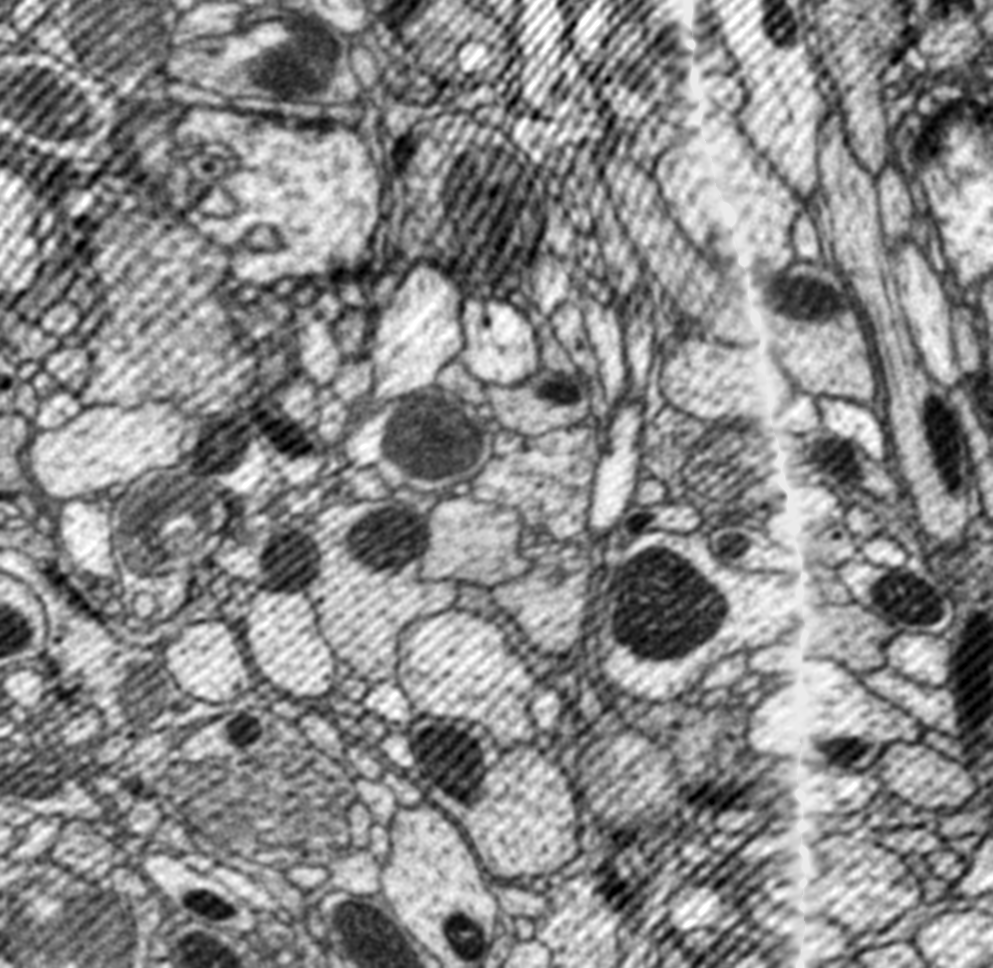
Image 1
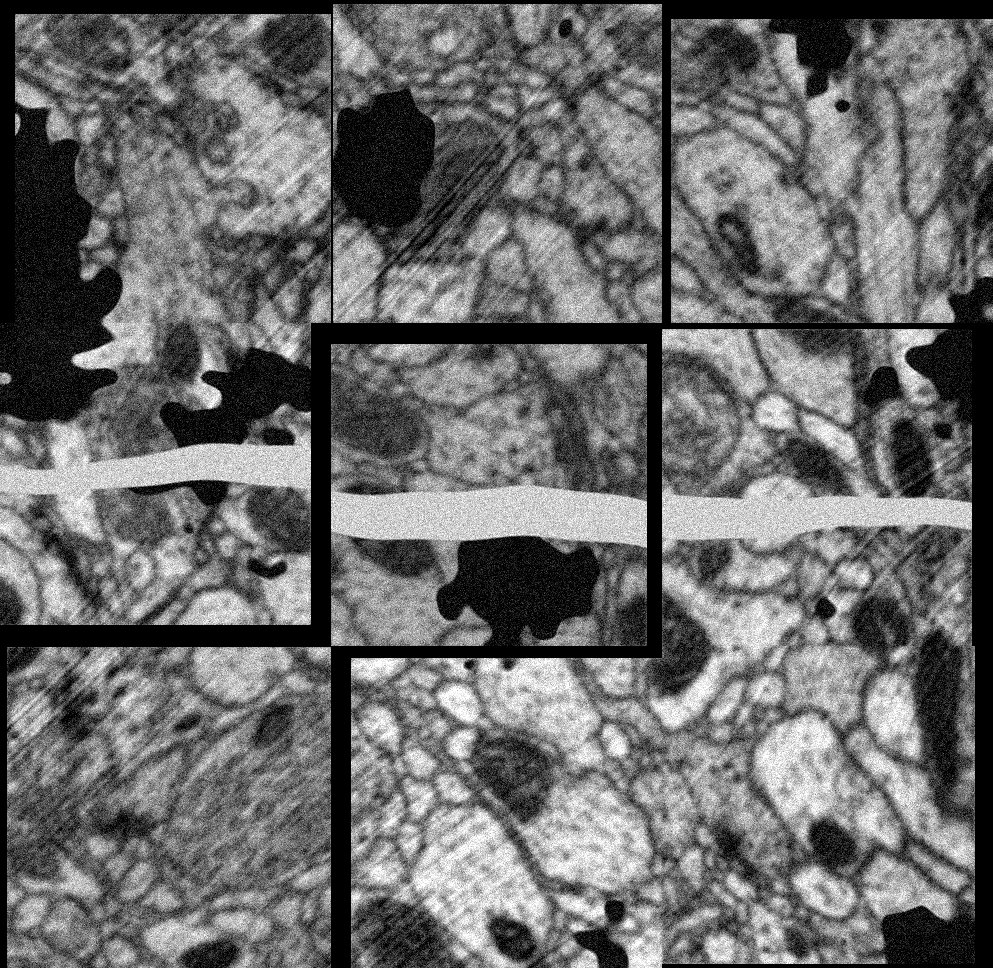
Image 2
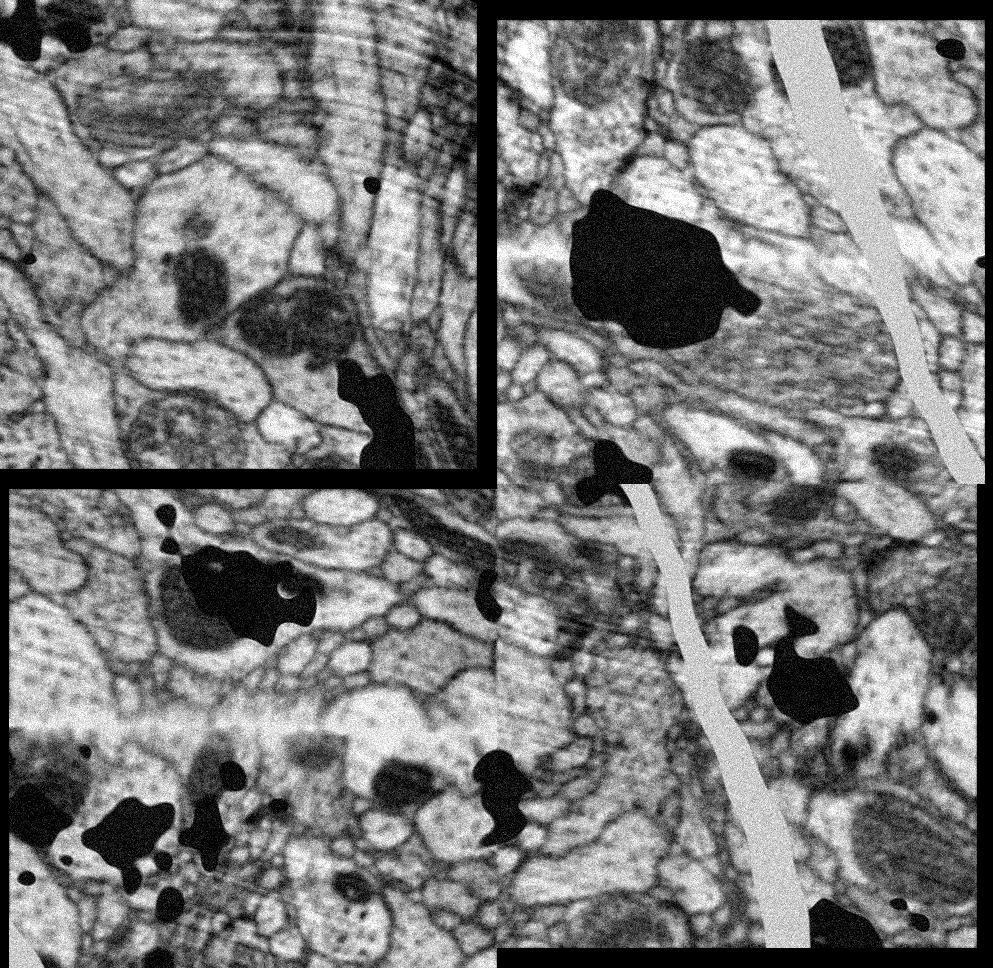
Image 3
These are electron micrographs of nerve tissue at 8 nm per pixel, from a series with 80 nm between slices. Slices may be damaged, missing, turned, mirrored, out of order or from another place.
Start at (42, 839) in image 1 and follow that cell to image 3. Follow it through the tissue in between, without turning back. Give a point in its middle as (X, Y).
(532, 360)

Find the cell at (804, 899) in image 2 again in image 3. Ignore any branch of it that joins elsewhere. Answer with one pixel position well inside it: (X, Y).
(382, 831)

